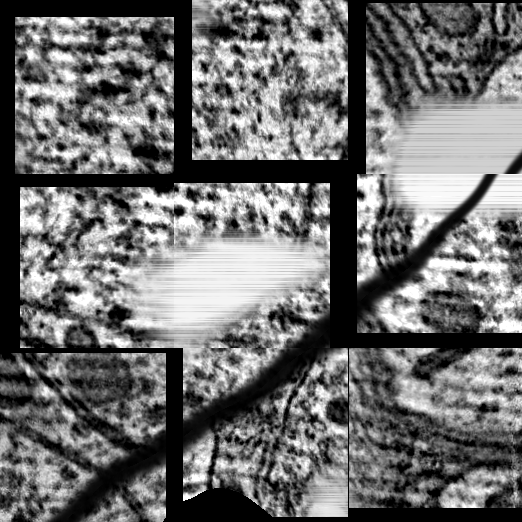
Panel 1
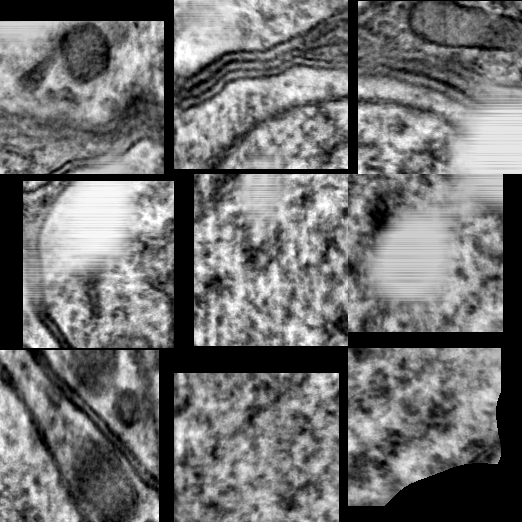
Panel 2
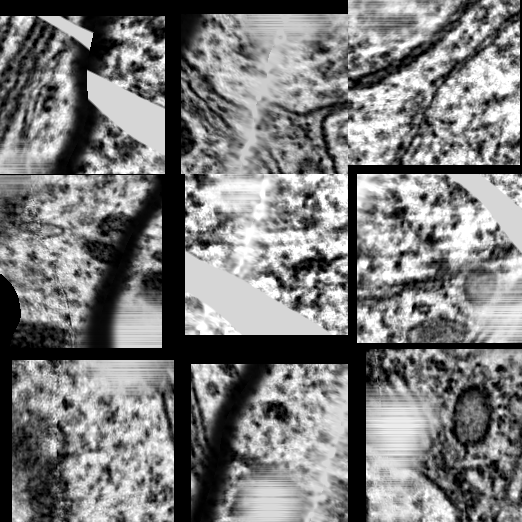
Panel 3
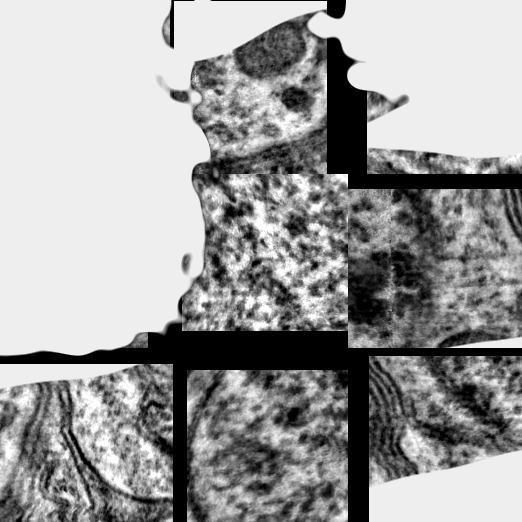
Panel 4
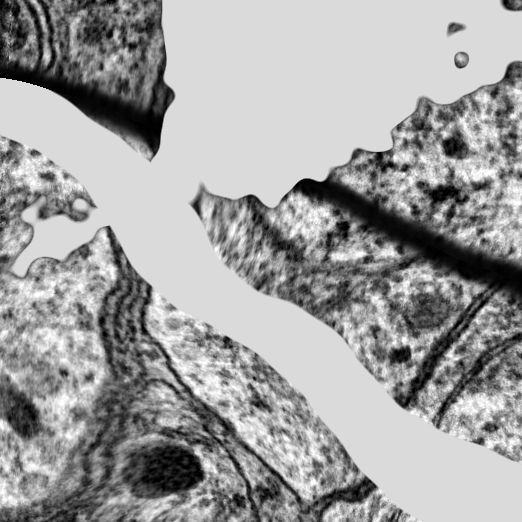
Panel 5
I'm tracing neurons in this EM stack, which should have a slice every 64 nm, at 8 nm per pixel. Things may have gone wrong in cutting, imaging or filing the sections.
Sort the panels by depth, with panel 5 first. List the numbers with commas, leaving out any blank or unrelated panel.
5, 3, 1, 2, 4

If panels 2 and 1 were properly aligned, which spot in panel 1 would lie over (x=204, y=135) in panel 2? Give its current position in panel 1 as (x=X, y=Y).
(x=323, y=277)

